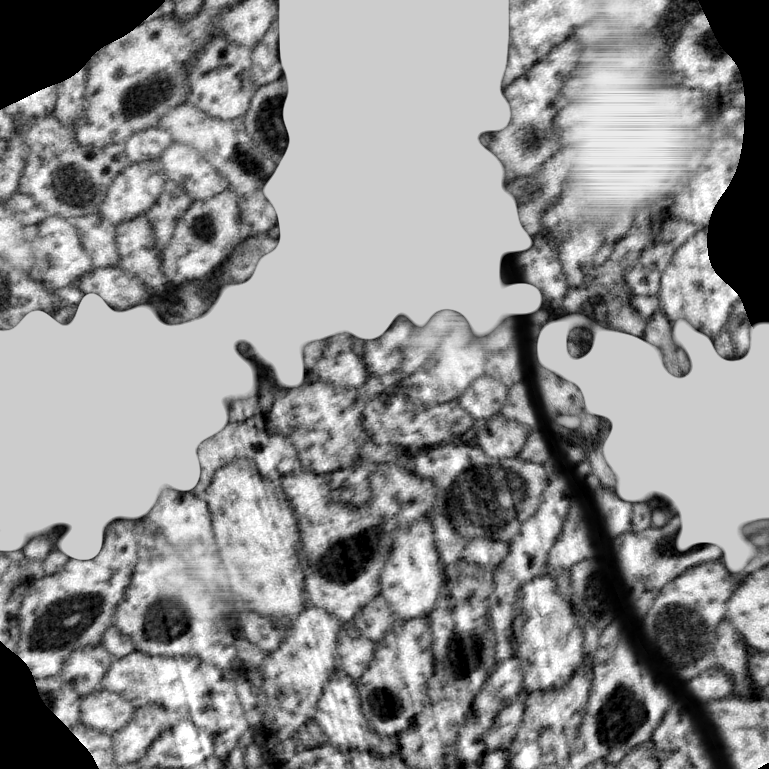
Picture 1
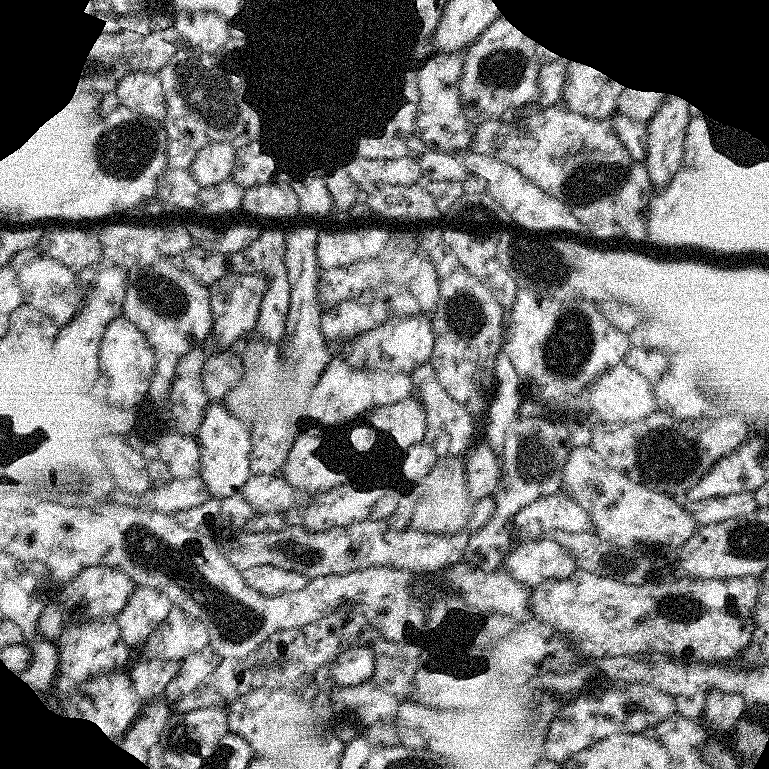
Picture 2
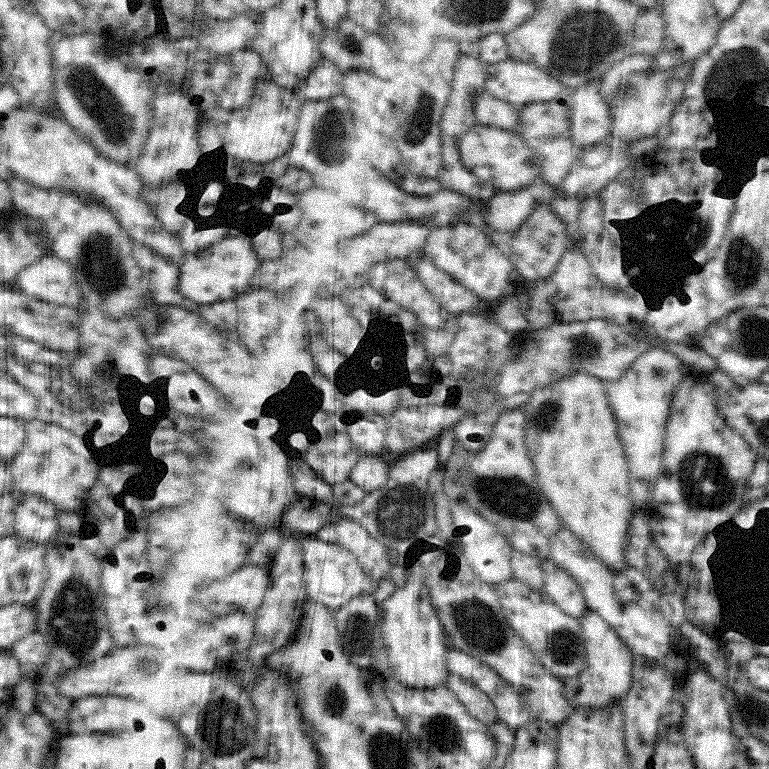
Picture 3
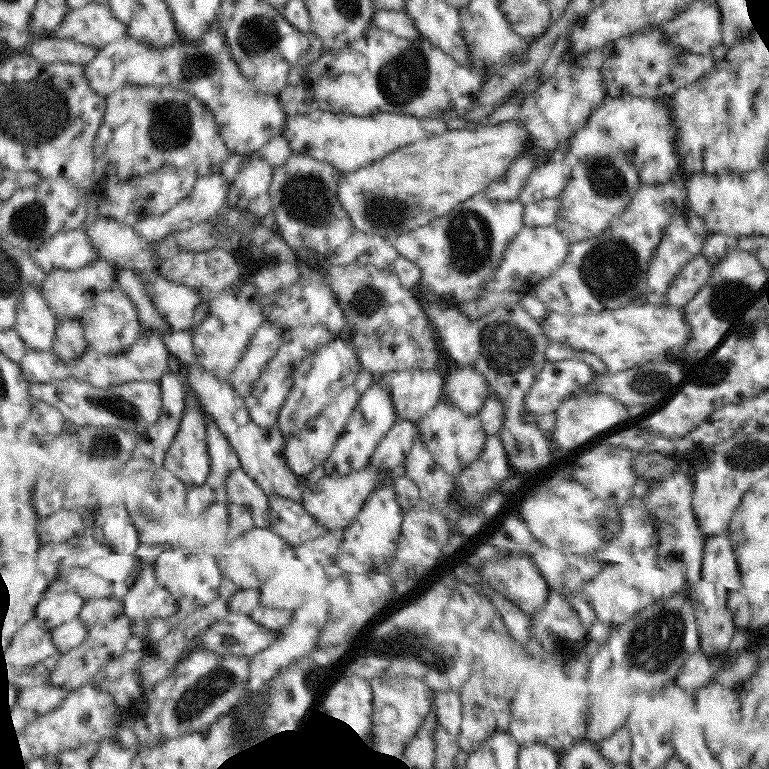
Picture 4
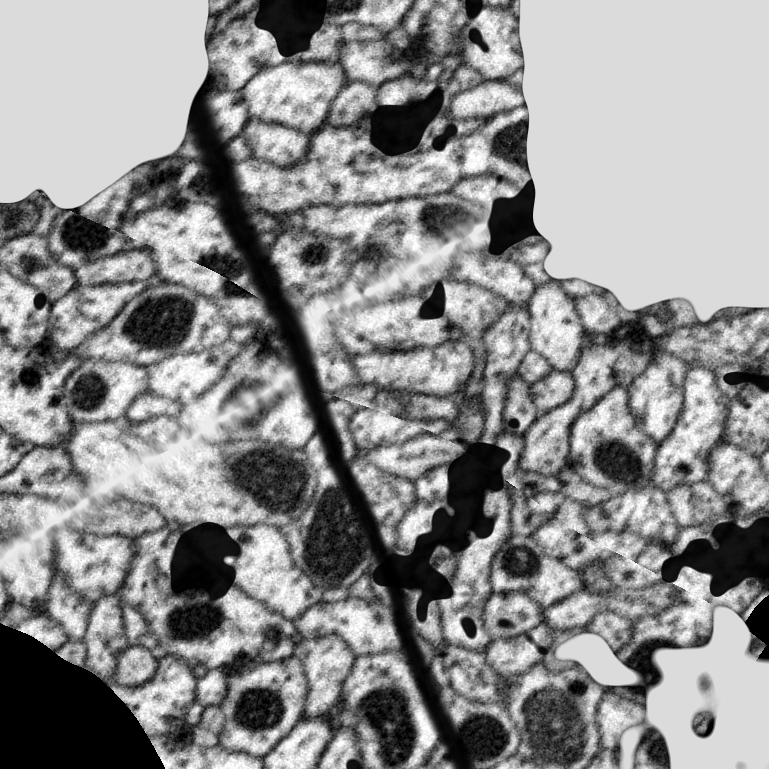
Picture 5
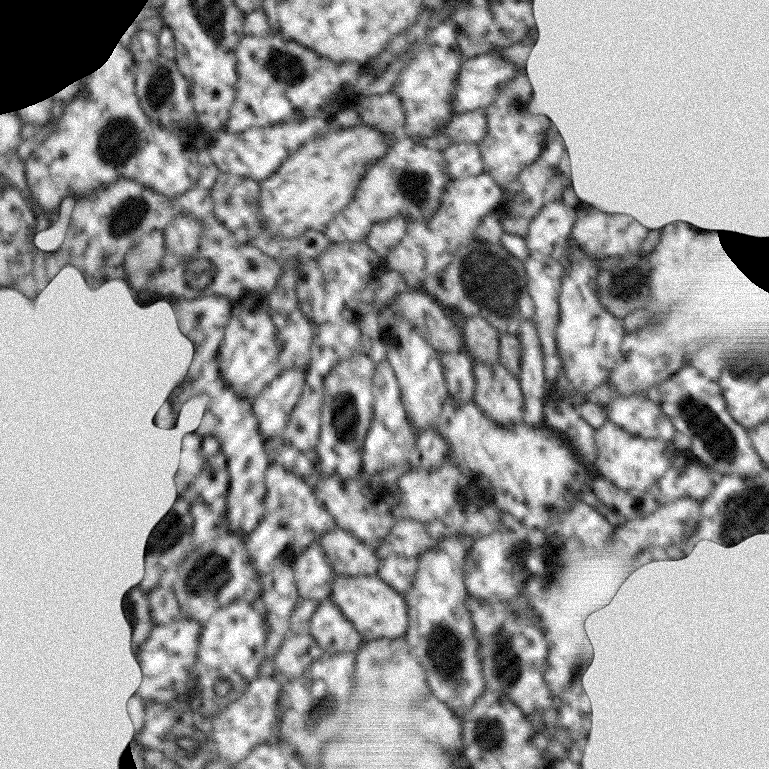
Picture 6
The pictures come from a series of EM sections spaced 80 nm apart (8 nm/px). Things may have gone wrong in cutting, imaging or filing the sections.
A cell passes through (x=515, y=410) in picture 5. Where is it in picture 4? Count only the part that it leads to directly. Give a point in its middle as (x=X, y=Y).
(x=241, y=491)

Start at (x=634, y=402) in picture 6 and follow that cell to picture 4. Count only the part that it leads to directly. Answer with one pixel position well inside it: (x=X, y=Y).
(x=601, y=467)

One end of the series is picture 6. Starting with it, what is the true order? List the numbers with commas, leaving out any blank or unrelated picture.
6, 1, 3, 4, 2, 5

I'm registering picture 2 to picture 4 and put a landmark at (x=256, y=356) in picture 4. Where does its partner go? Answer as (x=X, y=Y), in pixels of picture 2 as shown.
(x=357, y=276)

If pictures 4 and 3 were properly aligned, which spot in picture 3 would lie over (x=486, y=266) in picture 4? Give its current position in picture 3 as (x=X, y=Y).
(x=470, y=505)

